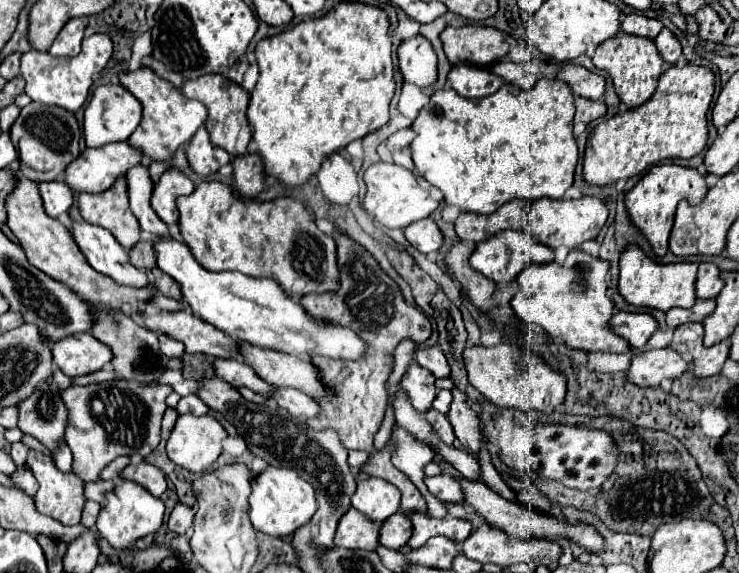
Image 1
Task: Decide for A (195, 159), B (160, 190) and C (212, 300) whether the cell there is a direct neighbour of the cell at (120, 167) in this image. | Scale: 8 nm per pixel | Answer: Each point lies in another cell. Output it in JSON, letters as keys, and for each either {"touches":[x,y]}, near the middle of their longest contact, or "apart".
{"A":"apart","B":"apart","C":{"touches":[134,167]}}

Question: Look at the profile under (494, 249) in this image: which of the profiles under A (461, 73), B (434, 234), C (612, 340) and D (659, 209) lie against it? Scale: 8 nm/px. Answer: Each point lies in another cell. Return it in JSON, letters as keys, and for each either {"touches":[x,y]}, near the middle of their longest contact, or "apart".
{"A":"apart","B":"apart","C":{"touches":[532,264]},"D":"apart"}

